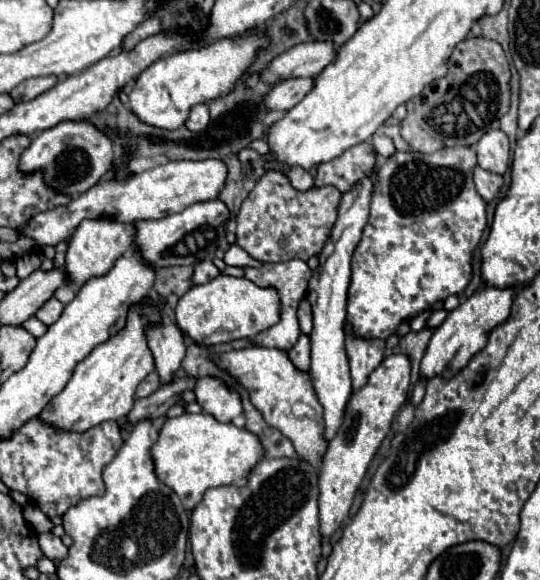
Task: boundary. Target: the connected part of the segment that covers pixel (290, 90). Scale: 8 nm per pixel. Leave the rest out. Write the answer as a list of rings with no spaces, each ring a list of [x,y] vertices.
[[[311,78],[283,80],[281,84],[269,88],[269,92],[263,96],[263,104],[267,110],[289,110],[293,108],[293,104],[303,100],[311,86],[313,86]]]

